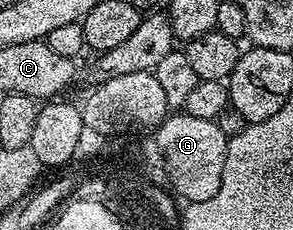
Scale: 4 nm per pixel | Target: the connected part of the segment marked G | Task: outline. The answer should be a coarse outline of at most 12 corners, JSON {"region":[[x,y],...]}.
{"region":[[174,112],[156,128],[160,158],[192,200],[218,186],[228,139],[217,121]]}

